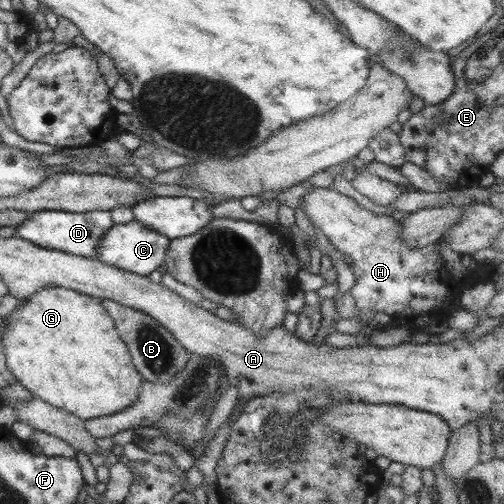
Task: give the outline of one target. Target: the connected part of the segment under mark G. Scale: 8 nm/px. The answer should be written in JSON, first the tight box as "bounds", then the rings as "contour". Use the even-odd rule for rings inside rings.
{"bounds":[2,285,143,421],"contour":[[[56,285],[45,286],[29,297],[24,306],[6,317],[8,328],[2,333],[5,363],[16,380],[35,397],[84,421],[108,416],[130,406],[138,398],[143,380],[132,364],[115,322],[100,300]]]}

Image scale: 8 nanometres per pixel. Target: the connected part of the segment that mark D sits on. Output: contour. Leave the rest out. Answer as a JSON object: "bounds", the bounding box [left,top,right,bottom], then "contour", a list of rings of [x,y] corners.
{"bounds":[16,210,114,257],"contour":[[[39,210],[31,213],[31,217],[17,227],[16,237],[33,242],[39,247],[59,250],[74,256],[94,257],[104,235],[114,226],[114,219],[109,210],[93,210],[90,212],[61,210]]]}

